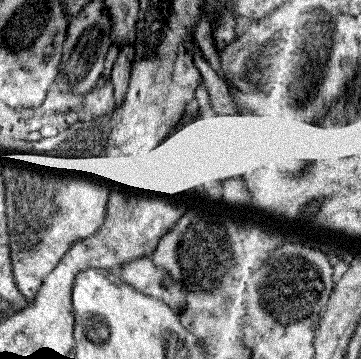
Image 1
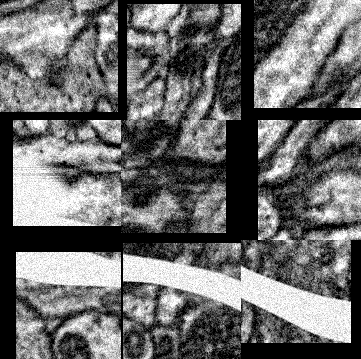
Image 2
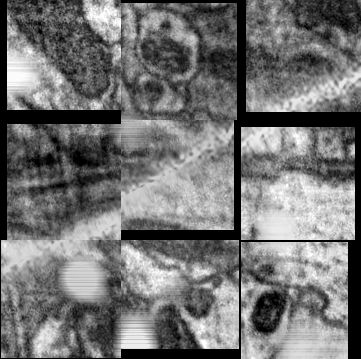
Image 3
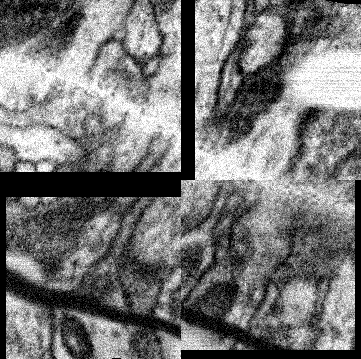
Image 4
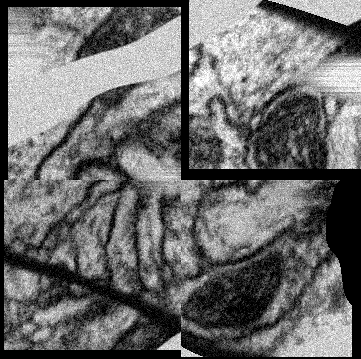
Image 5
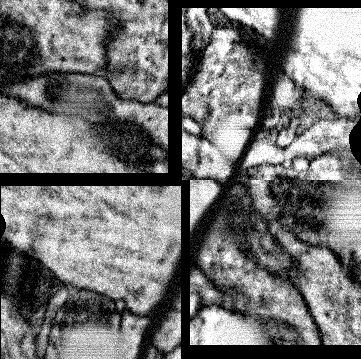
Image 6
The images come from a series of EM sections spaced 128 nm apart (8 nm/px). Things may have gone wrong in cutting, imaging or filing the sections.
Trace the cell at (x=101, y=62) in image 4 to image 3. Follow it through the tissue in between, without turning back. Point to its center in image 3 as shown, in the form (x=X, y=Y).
(x=169, y=47)

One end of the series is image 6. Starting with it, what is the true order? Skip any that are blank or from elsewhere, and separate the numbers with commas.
6, 5, 1, 4, 2, 3

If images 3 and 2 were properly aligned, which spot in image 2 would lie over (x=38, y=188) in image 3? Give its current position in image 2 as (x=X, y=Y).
(x=301, y=169)

